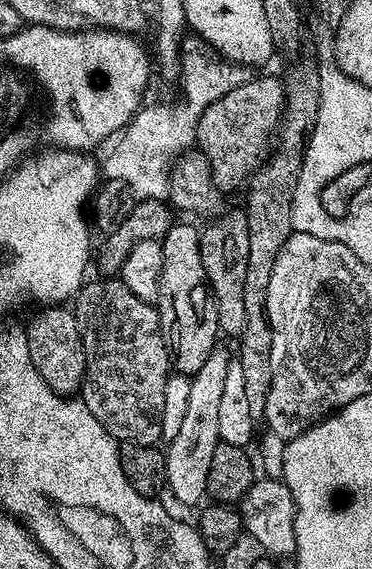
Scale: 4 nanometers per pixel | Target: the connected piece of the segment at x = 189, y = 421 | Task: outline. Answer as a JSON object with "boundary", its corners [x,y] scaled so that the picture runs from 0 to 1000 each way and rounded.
{"boundary":[[[597,610],[578,612],[575,620],[559,624],[559,638],[548,638],[538,652],[516,657],[505,687],[505,717],[495,721],[484,757],[473,763],[473,772],[462,772],[444,784],[446,859],[489,888],[522,888],[554,873],[559,821],[570,821],[570,798],[591,780],[586,724],[621,633],[621,622],[608,622]]]}

